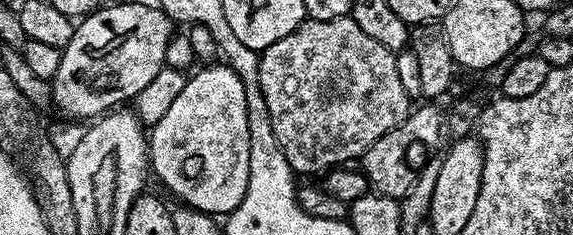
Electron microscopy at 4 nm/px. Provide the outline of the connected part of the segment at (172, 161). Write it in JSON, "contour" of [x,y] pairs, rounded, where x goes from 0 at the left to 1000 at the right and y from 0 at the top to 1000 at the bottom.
{"contour":[[[360,277],[351,294],[354,302],[340,298],[340,319],[333,315],[326,332],[314,413],[307,413],[293,481],[286,481],[286,498],[267,528],[262,626],[269,638],[269,728],[293,809],[305,813],[319,868],[344,898],[393,923],[412,889],[412,872],[419,872],[419,855],[426,855],[426,821],[433,804],[433,685],[440,655],[429,477],[433,374],[419,362],[419,328],[412,328],[403,285]]]}

